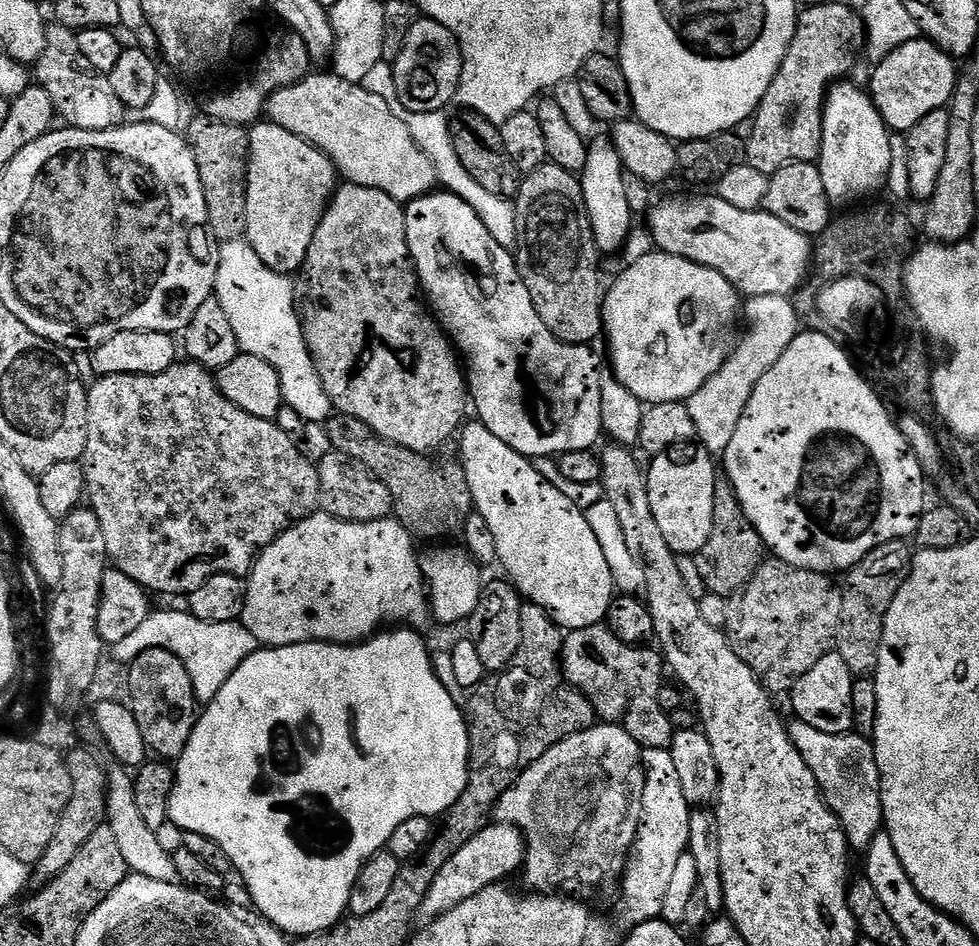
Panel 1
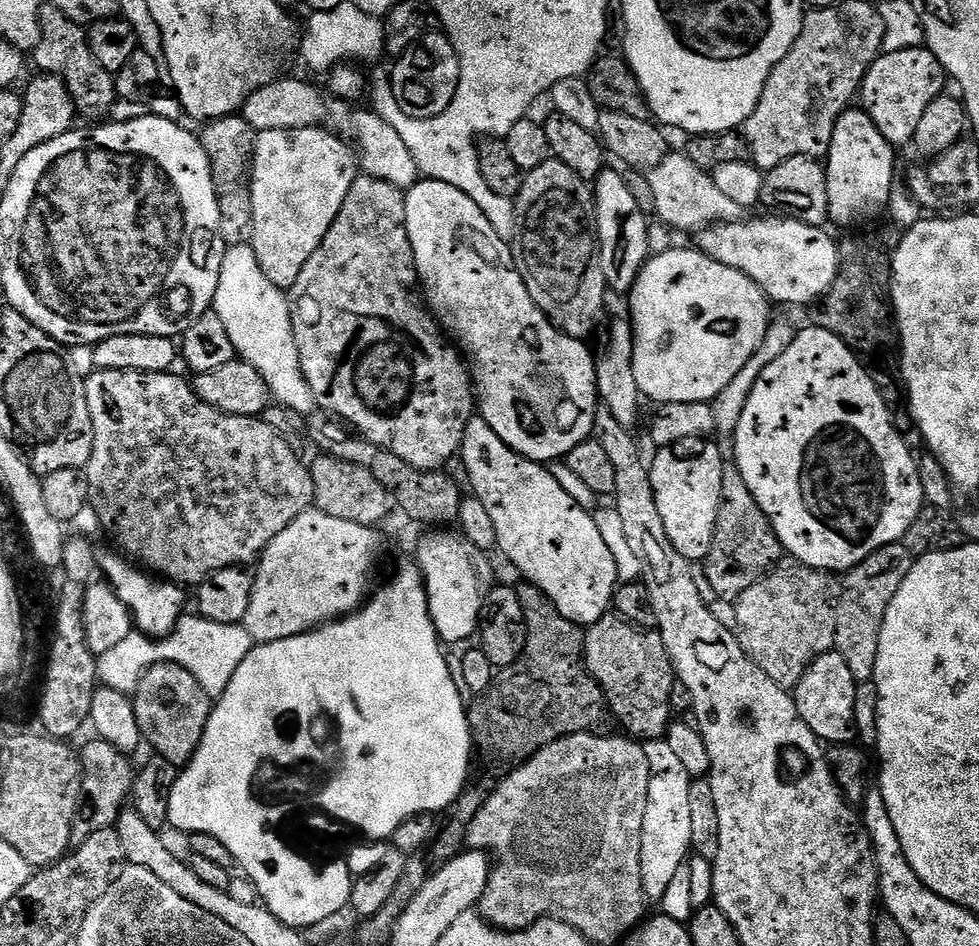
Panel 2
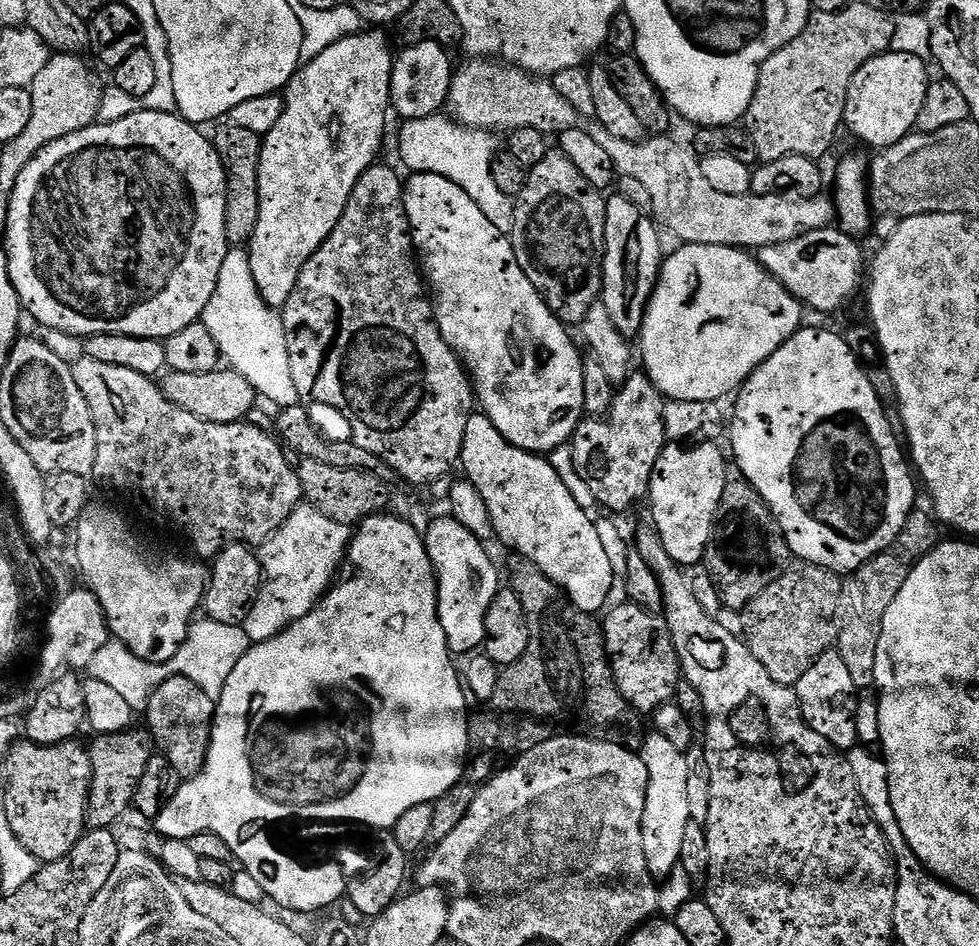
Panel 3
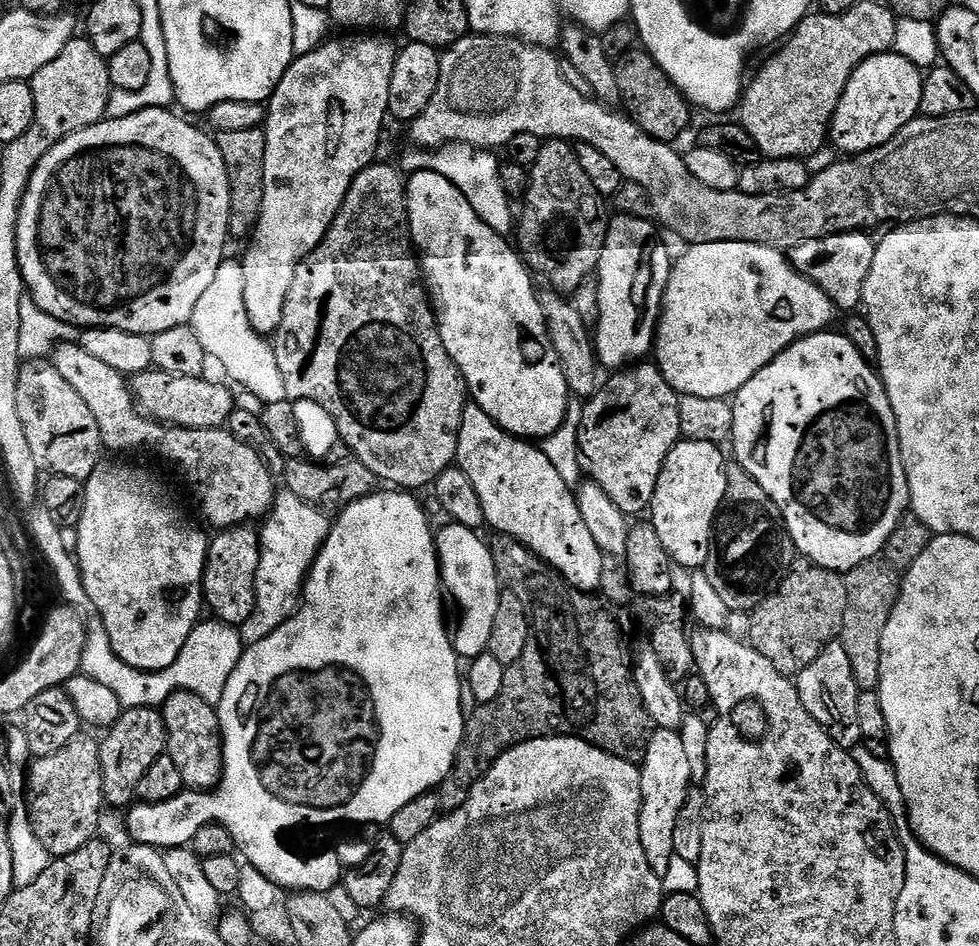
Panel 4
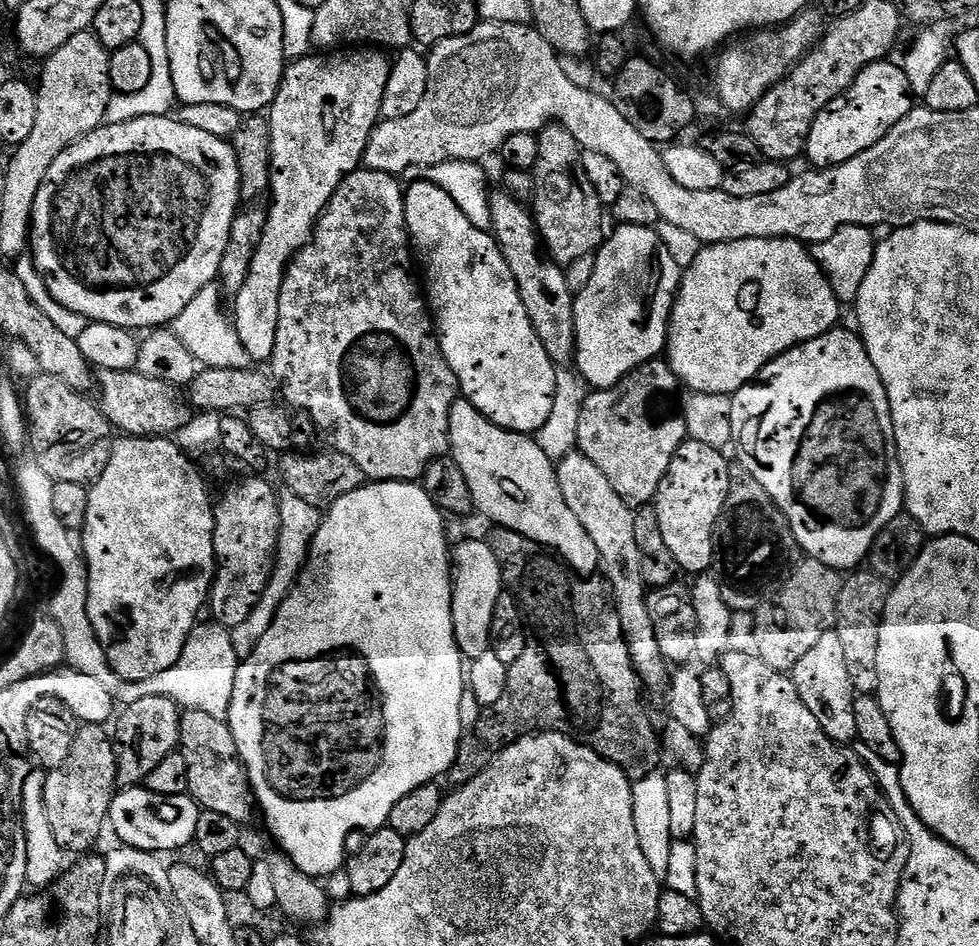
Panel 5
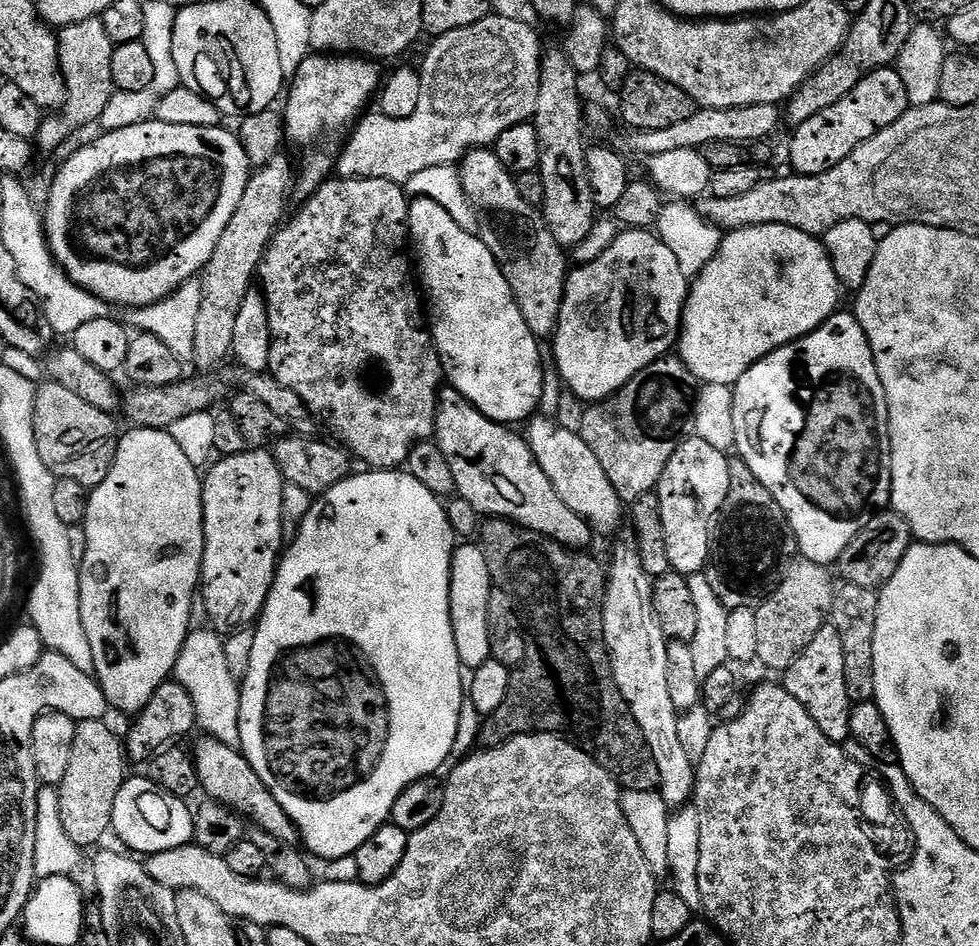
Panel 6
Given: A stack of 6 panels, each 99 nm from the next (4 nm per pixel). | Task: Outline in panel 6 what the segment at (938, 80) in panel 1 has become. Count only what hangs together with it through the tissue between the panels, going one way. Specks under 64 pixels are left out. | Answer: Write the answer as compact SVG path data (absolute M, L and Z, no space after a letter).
M895 67L879 68L862 78L846 98L834 102L822 114L814 114L810 122L802 122L791 133L792 145L788 148L788 160L792 163L791 171L798 176L817 176L826 174L838 162L842 162L862 142L874 138L886 126L898 122L902 114L908 111L910 105L906 86L897 74Z

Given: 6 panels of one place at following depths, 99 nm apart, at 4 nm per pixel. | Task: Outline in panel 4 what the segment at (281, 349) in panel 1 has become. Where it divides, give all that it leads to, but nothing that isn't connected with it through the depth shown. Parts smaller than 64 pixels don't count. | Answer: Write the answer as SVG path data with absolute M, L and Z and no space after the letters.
M225 258L220 263L218 274L214 274L214 282L210 282L198 306L194 306L190 326L194 334L198 334L198 342L202 342L205 357L212 359L213 356L224 367L225 374L229 376L227 379L233 385L241 384L249 388L260 402L288 399L273 345L265 337L259 336L254 326L250 326L239 259Z

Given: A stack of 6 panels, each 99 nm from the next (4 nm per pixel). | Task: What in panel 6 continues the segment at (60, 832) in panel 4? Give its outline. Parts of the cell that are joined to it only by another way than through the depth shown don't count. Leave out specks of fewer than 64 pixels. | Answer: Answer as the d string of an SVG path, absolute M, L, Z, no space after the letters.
M81 720L76 725L74 750L70 754L70 766L66 769L66 778L58 786L60 797L60 813L62 826L66 826L66 834L70 834L70 842L74 842L81 850L88 850L104 835L109 835L114 814L114 798L118 798L118 790L122 790L126 779L126 748L116 737L114 729L104 720Z

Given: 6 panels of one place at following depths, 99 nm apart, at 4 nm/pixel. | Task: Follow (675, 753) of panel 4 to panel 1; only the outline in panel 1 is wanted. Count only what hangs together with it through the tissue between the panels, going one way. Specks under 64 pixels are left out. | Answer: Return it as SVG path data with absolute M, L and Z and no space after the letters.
M645 748L641 751L642 787L640 797L644 805L640 815L640 825L632 853L628 856L628 865L624 871L622 881L622 896L624 901L620 904L620 916L635 926L647 920L659 920L666 906L666 893L669 892L670 882L673 880L674 870L677 869L678 858L687 853L688 839L690 838L690 818L693 809L686 802L686 794L682 794L682 781L678 778L678 769L674 766L671 751L666 748Z

